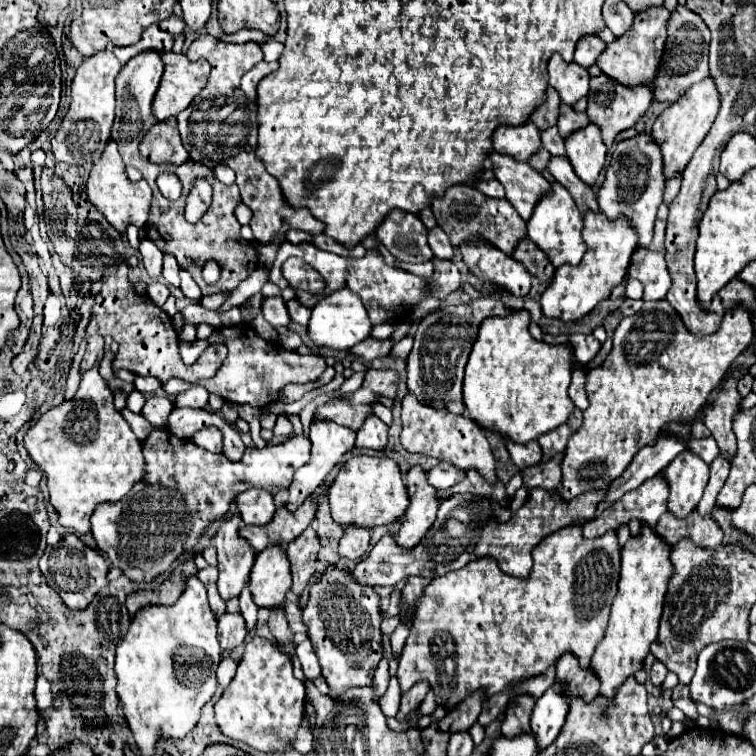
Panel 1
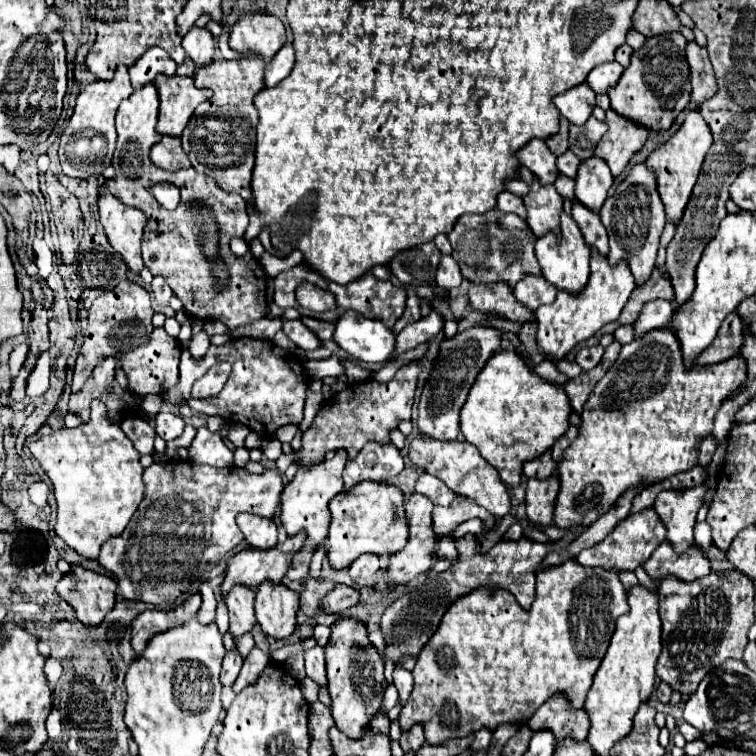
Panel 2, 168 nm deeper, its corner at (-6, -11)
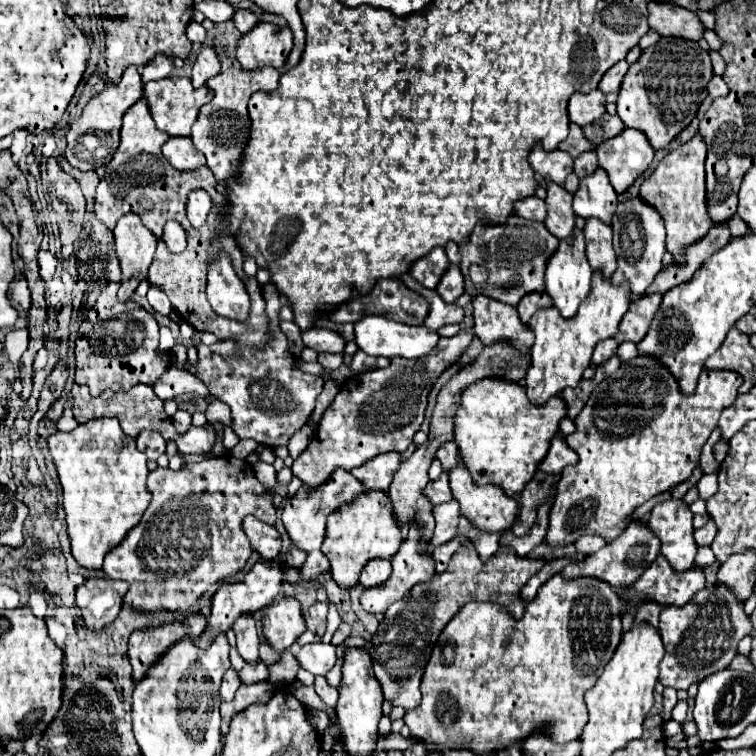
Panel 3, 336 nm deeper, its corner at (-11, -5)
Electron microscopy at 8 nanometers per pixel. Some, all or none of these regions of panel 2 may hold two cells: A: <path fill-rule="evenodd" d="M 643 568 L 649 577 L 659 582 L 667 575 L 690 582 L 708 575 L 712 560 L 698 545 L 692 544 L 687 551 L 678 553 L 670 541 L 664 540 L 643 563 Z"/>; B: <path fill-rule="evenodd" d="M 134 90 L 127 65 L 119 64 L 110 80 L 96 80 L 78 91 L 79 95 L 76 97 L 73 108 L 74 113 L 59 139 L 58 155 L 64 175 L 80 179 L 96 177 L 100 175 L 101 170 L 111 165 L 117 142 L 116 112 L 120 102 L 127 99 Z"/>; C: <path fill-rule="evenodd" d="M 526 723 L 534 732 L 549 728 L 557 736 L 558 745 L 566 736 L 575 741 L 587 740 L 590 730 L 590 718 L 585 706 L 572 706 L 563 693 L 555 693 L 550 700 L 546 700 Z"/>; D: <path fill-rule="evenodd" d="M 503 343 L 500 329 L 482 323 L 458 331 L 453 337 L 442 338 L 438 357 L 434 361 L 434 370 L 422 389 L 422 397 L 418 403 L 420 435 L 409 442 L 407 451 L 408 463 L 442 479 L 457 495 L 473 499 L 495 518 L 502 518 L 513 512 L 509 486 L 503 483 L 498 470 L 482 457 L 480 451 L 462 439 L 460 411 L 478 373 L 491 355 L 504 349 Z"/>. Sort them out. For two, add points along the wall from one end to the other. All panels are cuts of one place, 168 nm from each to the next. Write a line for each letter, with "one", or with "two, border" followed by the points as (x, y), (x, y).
A: one
B: one
C: one
D: two, border (420, 432), (438, 439), (461, 438)

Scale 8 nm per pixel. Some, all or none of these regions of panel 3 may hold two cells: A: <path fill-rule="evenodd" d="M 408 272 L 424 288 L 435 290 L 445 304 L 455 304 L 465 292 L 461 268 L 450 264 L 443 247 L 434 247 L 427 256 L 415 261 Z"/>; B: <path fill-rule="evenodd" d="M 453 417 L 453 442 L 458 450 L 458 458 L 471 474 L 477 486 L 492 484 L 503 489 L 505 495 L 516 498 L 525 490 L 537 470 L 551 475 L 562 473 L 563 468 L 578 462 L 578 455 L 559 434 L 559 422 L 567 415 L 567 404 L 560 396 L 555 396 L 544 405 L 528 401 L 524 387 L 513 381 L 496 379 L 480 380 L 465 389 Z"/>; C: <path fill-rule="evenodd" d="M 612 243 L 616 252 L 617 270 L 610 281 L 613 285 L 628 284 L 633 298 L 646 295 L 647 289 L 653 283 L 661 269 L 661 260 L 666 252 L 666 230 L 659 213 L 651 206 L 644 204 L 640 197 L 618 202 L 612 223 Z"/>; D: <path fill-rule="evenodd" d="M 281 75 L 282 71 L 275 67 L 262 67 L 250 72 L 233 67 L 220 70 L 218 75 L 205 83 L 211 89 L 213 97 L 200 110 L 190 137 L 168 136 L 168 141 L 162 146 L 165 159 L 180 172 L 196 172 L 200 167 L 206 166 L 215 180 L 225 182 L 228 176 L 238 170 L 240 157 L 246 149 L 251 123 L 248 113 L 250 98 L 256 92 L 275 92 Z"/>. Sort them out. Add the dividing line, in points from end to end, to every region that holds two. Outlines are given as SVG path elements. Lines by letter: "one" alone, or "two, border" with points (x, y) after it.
A: two, border (450, 264), (438, 280), (435, 289)
B: two, border (559, 434), (550, 441), (546, 454), (537, 465), (538, 469)
C: one
D: two, border (190, 137), (192, 144), (203, 155), (206, 165)

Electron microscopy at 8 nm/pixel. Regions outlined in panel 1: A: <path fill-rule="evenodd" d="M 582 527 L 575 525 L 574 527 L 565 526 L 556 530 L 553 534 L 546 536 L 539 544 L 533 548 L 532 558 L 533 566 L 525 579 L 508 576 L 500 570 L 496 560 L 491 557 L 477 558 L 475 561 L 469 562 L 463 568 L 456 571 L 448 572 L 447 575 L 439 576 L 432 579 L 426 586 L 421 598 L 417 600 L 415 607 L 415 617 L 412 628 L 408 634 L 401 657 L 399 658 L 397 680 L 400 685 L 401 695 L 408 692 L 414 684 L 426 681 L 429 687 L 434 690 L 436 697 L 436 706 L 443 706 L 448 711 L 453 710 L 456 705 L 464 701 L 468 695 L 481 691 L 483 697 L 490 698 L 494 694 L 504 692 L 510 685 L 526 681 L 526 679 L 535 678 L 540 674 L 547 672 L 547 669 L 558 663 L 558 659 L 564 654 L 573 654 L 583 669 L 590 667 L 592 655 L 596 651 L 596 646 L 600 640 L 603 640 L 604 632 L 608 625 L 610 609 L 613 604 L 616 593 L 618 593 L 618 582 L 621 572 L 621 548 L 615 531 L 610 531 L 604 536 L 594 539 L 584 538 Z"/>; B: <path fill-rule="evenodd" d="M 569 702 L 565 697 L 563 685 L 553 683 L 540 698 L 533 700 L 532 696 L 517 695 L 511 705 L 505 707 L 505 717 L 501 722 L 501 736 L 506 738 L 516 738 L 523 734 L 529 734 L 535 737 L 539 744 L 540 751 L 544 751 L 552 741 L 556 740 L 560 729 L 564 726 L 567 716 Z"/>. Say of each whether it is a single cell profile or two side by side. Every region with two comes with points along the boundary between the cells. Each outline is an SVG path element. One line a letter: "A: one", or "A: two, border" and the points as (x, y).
A: one
B: two, border (535, 701), (529, 715), (529, 732)

